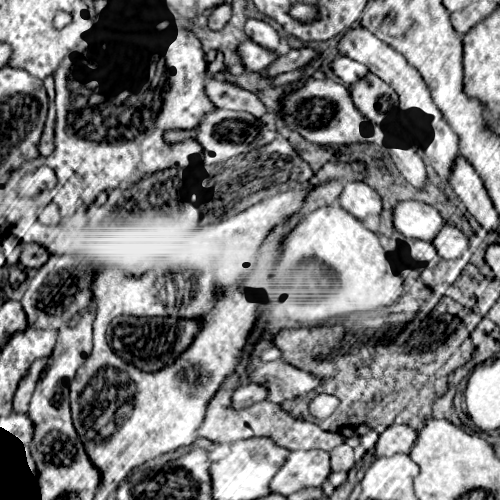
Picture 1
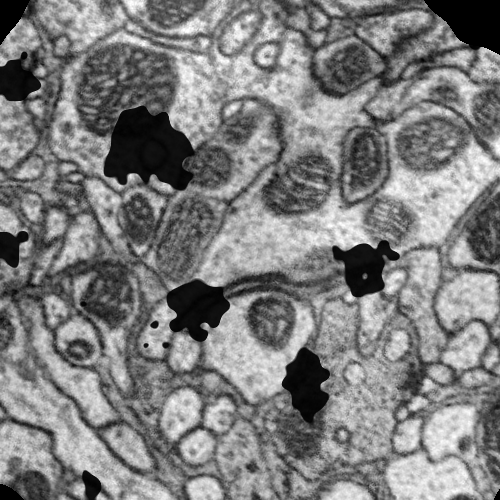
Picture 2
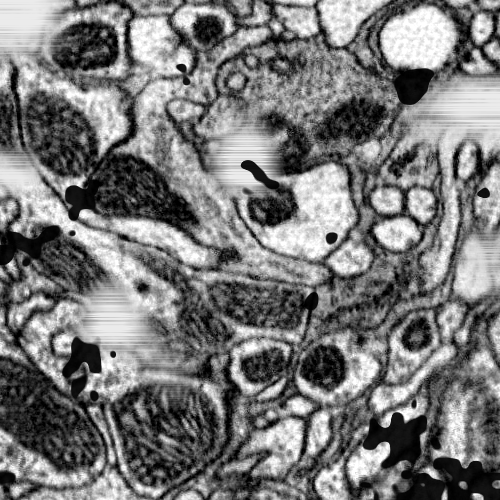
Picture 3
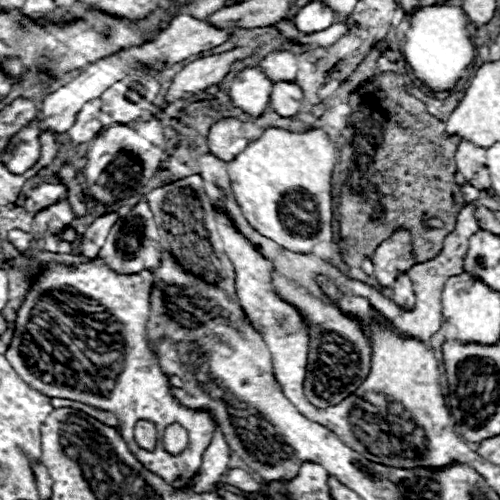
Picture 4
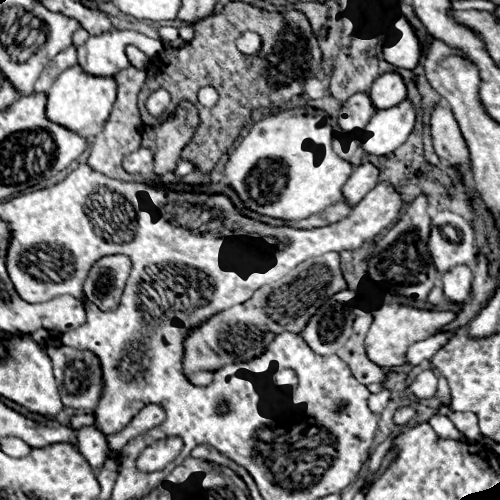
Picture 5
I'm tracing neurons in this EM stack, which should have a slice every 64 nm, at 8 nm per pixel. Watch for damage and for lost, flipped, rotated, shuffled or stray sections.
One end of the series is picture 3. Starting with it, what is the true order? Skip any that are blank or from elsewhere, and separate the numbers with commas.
3, 4, 1, 2, 5

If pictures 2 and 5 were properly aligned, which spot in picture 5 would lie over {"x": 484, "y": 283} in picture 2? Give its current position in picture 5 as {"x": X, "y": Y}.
{"x": 56, "y": 115}

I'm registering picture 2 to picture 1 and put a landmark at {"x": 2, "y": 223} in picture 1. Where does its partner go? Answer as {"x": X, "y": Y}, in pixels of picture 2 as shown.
{"x": 282, "y": 9}

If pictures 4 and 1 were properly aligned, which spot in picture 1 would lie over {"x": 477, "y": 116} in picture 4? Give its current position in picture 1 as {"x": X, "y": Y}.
{"x": 432, "y": 445}

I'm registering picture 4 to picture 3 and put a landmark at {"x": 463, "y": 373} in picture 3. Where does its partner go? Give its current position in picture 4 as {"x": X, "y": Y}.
{"x": 97, "y": 53}

